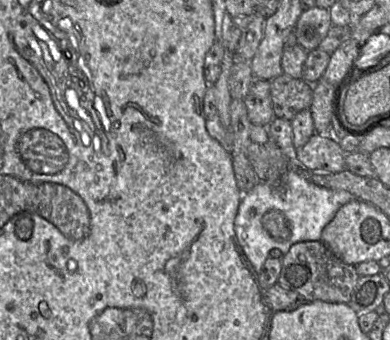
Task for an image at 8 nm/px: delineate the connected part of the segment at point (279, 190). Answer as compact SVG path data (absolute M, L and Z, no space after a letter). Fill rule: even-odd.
M290 168L278 185L260 182L243 194L234 220L235 234L245 255L258 273L269 257L271 249L278 249L285 254L294 243L319 241L323 228L333 219L336 212L355 199L357 198L347 191L318 186L299 175L296 169ZM270 210L281 211L288 219L291 234L287 240L277 241L263 228L261 218Z

